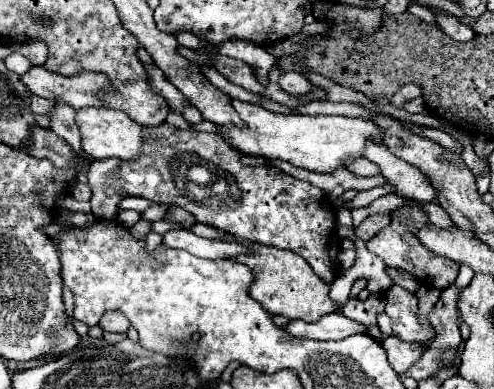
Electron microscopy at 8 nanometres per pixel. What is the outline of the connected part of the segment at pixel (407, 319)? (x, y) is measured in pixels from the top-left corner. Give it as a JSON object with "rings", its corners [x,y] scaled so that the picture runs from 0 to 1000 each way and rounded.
{"rings":[[[794,733],[781,748],[781,810],[794,820],[798,861],[814,877],[850,877],[862,882],[874,866],[874,841],[850,841],[842,825],[846,769],[838,753]]]}

